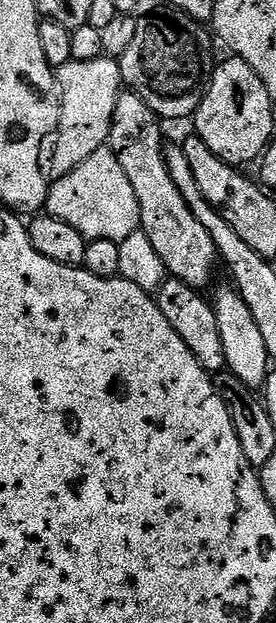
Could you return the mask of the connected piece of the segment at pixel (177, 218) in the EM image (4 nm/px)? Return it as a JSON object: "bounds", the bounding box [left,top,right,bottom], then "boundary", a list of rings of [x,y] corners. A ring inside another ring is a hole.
{"bounds":[106,91,218,291],"boundary":[[[131,91],[121,92],[114,107],[112,130],[106,145],[114,151],[118,163],[122,163],[126,179],[130,179],[134,187],[134,195],[138,195],[141,230],[166,263],[169,278],[204,291],[216,273],[216,265],[218,269],[214,239],[210,239],[210,231],[194,219],[194,211],[190,211],[182,191],[178,191],[170,175],[164,158],[166,140],[159,124],[156,113],[146,107],[140,96]]]}

